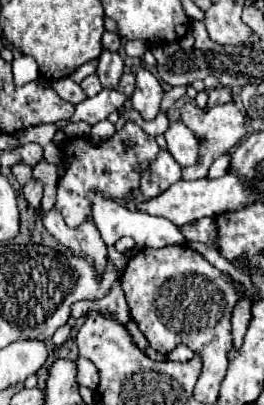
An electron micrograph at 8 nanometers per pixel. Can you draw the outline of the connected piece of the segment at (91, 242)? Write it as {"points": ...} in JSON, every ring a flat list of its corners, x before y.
{"points":[[39,208,37,214,43,220,47,232,53,234,53,238,57,238,73,254,91,256,95,260,95,266,99,266,99,270,103,270,105,258,107,258,107,246,101,240,99,230,97,230,97,226,95,226,95,222,91,218,87,218,77,228,69,228,57,208,51,208,47,212,41,212,41,208]]}

